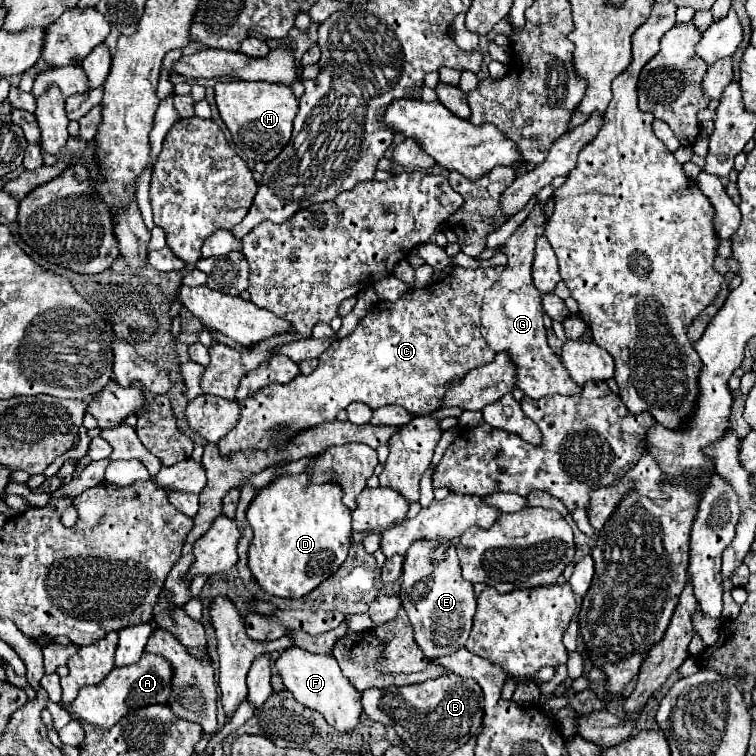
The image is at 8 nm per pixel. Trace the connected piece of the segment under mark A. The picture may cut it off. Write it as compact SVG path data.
M145 652L139 662L131 664L131 666L115 668L101 684L83 686L71 704L71 712L93 726L101 726L101 728L109 730L113 724L117 724L125 714L129 714L133 710L133 702L135 702L135 708L167 702L169 694L171 694L171 680L173 680L171 662L167 662L167 658L163 658L159 654Z

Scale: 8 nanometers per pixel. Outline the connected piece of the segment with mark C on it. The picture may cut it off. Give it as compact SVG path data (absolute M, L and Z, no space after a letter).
M455 266L447 278L425 288L409 288L397 302L377 302L347 338L333 342L331 348L319 356L319 364L309 376L299 374L289 384L269 384L255 392L255 396L243 400L239 422L219 440L219 454L229 456L237 450L263 450L271 444L285 444L303 428L335 420L337 412L345 410L353 402L363 402L369 408L399 404L415 416L437 412L451 382L459 382L469 370L489 364L495 358L495 352L491 352L481 336L479 324L483 294L499 278L501 270L503 268L471 270Z

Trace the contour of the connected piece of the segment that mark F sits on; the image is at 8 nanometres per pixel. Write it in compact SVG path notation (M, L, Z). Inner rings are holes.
M291 646L281 654L281 658L275 664L283 678L285 688L295 696L297 702L321 712L323 718L327 720L327 724L331 724L339 734L351 734L357 728L359 716L363 712L361 692L357 692L355 686L343 676L343 672L333 656L309 654L309 652L303 652L301 648Z

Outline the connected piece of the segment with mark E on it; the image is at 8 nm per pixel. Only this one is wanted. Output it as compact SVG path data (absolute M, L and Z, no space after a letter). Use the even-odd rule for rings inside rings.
M423 538L411 544L403 562L399 598L415 630L415 640L423 650L459 650L465 646L475 616L475 590L461 576L451 540Z

